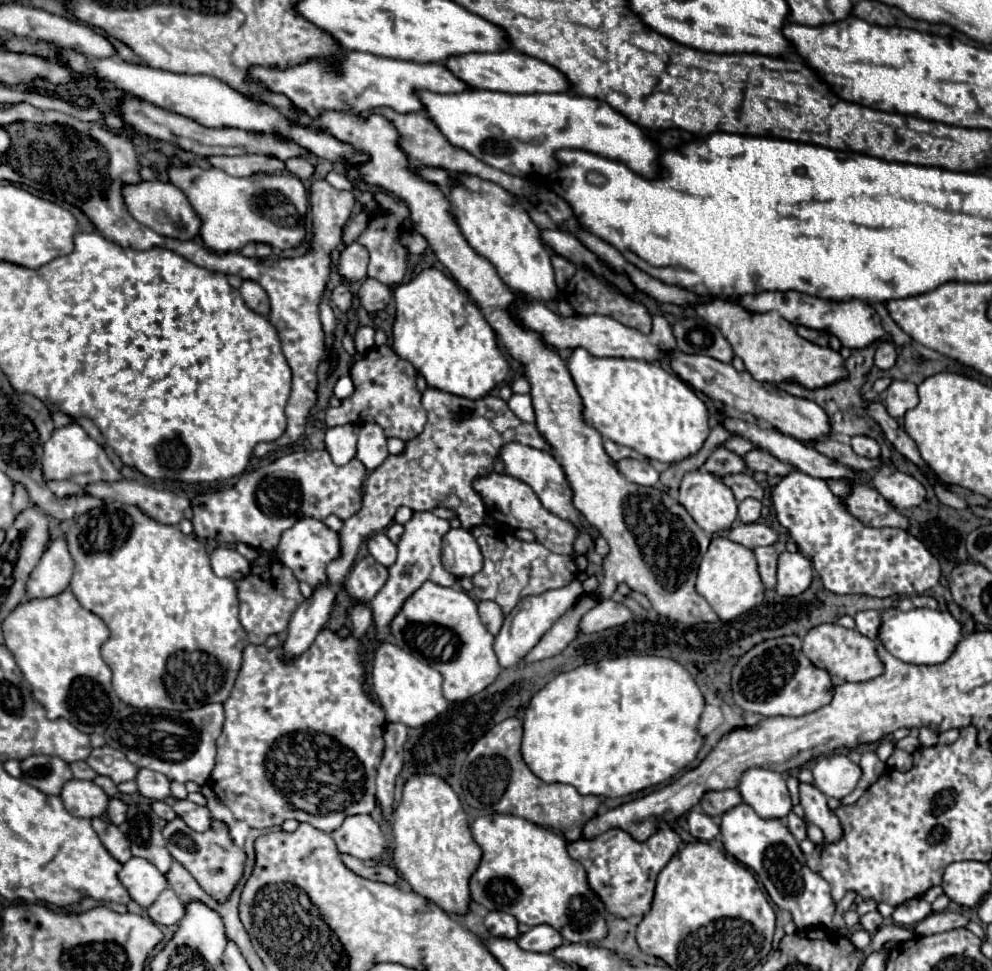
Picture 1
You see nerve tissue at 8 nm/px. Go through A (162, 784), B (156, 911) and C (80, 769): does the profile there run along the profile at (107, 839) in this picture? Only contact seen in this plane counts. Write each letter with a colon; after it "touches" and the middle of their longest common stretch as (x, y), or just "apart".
A: apart
B: apart
C: apart

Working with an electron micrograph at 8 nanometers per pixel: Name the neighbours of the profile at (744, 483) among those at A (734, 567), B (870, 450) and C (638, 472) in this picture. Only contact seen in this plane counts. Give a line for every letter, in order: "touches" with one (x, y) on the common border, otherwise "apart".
A: apart
B: apart
C: apart

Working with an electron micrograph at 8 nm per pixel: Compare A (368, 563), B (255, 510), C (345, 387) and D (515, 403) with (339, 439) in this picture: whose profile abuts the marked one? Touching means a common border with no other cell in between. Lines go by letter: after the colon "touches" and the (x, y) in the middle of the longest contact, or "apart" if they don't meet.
A: apart
B: touches (335, 462)
C: apart
D: apart

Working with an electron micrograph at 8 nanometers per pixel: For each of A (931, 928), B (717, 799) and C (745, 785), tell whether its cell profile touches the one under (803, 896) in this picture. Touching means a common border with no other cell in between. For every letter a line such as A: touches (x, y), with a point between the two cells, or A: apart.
A: apart
B: touches (729, 810)
C: touches (761, 815)

